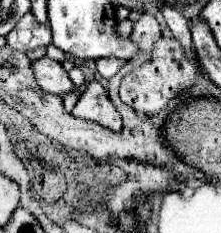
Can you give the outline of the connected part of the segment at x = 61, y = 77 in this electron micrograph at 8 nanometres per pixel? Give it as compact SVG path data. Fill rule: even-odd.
M43 57L39 61L33 63L33 71L35 71L35 77L37 77L37 83L41 85L43 91L47 93L53 93L53 95L59 95L59 97L65 97L67 93L77 93L81 95L83 93L83 85L77 87L73 85L73 81L69 79L69 73L65 71L65 67L57 61L51 61L49 57Z

